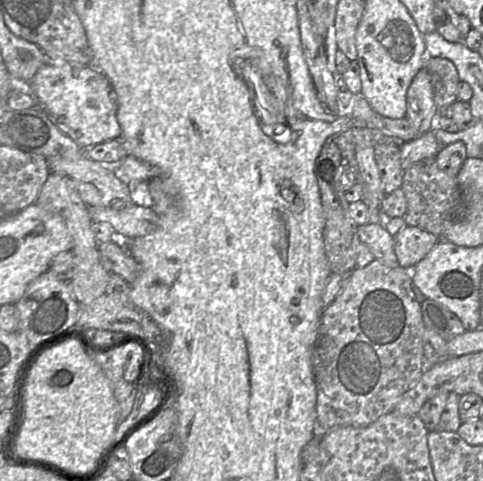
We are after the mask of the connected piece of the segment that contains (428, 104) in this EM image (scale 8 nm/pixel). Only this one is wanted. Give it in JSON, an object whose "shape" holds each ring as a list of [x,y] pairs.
{"shape":[[[425,67],[413,78],[407,90],[406,104],[405,118],[416,131],[416,137],[434,127],[438,109],[434,102],[430,74]]]}

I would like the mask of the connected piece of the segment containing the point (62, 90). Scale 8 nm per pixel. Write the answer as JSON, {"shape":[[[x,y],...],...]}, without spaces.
{"shape":[[[45,63],[37,71],[28,88],[36,100],[36,106],[39,106],[49,120],[82,149],[88,149],[97,144],[120,138],[122,130],[117,120],[116,94],[110,81],[97,68],[69,63],[61,65]]]}

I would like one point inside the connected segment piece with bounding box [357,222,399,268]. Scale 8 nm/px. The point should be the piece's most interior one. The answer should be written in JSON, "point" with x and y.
{"point":[380,242]}

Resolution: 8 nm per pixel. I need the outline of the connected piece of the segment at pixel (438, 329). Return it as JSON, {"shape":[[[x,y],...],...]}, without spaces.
{"shape":[[[425,298],[421,302],[421,312],[425,328],[434,331],[446,341],[465,331],[458,316],[435,300]]]}

